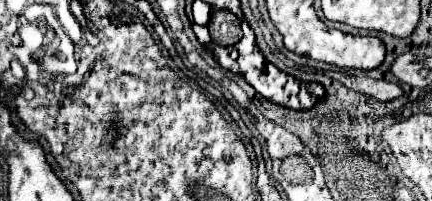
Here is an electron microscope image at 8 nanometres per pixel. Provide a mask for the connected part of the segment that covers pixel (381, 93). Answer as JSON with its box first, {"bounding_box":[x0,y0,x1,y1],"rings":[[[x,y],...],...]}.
{"bounding_box":[345,76,403,102],"rings":[[[347,76],[345,86],[355,90],[355,92],[367,94],[375,100],[381,100],[381,102],[395,100],[403,94],[399,84],[393,84],[393,82],[387,82],[387,80],[373,80],[373,78],[367,78],[367,76]]]}

